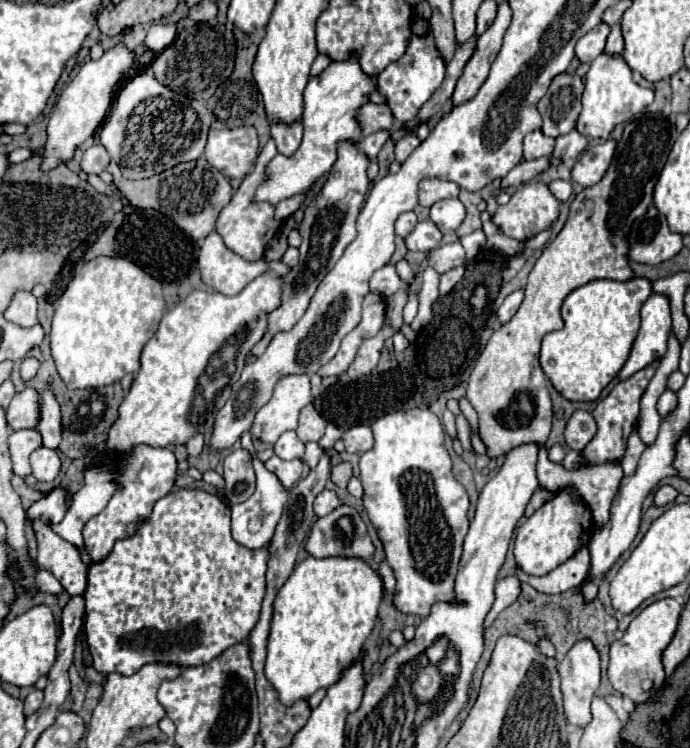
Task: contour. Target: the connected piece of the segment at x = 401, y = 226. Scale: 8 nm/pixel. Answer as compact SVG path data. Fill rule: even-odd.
M403 212L403 214L397 218L395 232L397 232L399 236L405 238L405 236L415 228L415 224L417 224L417 216L415 216L415 212Z

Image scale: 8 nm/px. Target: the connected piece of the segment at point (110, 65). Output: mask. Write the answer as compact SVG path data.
M117 44L115 48L105 52L99 60L95 60L95 62L89 60L81 66L79 74L61 92L57 106L53 108L53 114L49 118L47 142L45 142L45 148L41 154L43 172L55 170L55 166L59 166L59 162L65 164L65 162L73 160L77 146L81 146L89 136L95 134L95 130L99 128L99 124L103 122L103 118L111 106L113 90L117 88L119 80L123 78L123 72L127 72L127 68L131 64L133 64L133 54L123 44Z

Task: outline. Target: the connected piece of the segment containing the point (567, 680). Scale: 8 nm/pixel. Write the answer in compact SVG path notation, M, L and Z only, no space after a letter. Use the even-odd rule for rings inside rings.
M581 638L581 640L575 642L575 646L571 646L571 650L559 662L557 670L559 670L559 676L561 676L561 692L563 692L567 722L571 722L575 726L585 726L591 720L589 704L591 704L591 698L595 696L595 690L599 688L599 678L601 678L599 652L595 650L595 646L589 638Z

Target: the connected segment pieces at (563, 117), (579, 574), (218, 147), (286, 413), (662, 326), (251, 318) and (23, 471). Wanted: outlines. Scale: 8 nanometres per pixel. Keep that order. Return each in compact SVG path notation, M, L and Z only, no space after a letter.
M559 74L553 78L547 94L539 100L543 134L557 138L575 128L581 112L583 80L577 74Z
M583 548L575 556L571 556L567 562L563 562L561 566L551 570L549 578L525 576L523 582L531 584L535 590L545 592L545 594L560 594L579 586L583 590L583 594L587 596L587 600L593 602L593 598L597 596L597 584L595 582L583 584L587 570L589 570L589 552L587 552L587 548Z
M251 126L209 130L205 158L227 178L245 178L259 154L257 132Z
M285 376L277 382L273 398L257 412L251 434L265 444L275 444L287 430L297 428L303 406L313 402L309 392L309 376Z
M651 294L651 298L641 308L641 328L633 342L631 354L619 372L619 380L627 380L651 360L661 358L667 350L667 336L671 330L671 310L669 300L661 294Z
M265 272L249 282L237 296L193 290L185 300L165 312L155 336L141 352L141 368L119 406L119 418L115 426L111 426L105 446L89 458L83 484L73 496L65 518L51 526L55 534L75 544L87 566L93 561L84 546L83 526L123 488L119 476L129 452L139 444L181 446L195 434L207 434L217 410L221 410L223 402L231 396L231 386L245 366L245 356L265 334L267 312L275 310L279 302L281 280Z
M15 430L9 436L9 450L13 458L13 472L19 476L31 474L29 456L41 446L41 434L37 430Z

